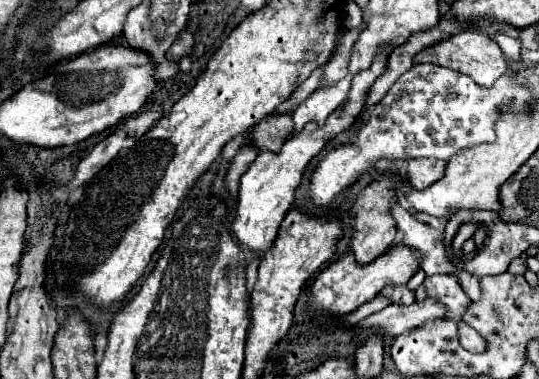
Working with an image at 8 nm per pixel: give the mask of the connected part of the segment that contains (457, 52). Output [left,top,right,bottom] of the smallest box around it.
[413,30,505,86]

